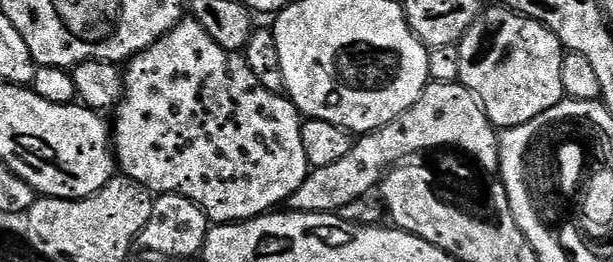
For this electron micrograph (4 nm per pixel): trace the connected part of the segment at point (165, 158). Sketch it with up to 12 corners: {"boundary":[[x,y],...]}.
{"boundary":[[193,19],[131,58],[122,176],[215,225],[290,202],[304,118]]}

